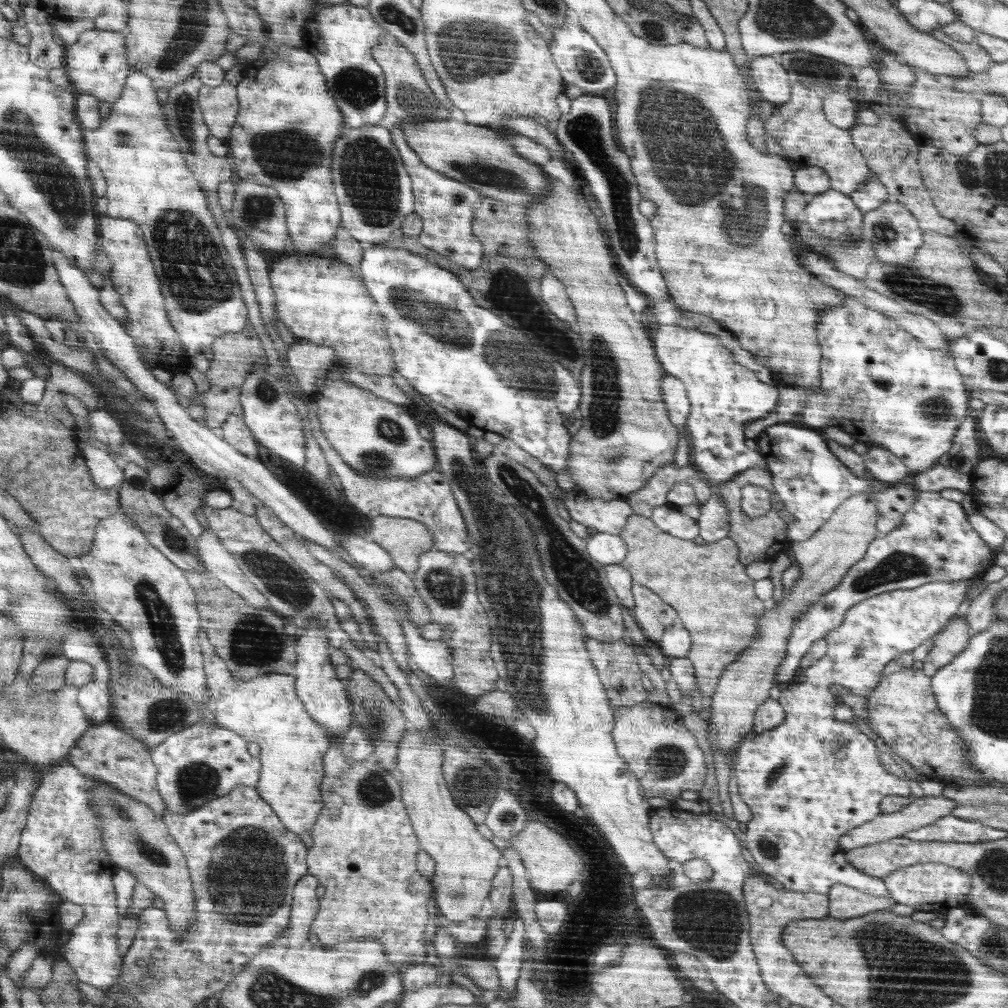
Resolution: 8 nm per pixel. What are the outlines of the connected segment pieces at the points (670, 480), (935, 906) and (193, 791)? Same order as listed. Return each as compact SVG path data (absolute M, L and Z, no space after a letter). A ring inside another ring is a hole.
M676 464L668 465L658 471L643 489L635 490L625 497L636 515L650 517L655 509L667 504L667 494L679 482L687 482L696 490L696 498L700 505L704 504L712 495L708 482L694 466L676 468Z
M939 863L914 864L898 868L882 880L886 883L891 898L922 912L947 911L949 908L962 907L971 891L970 876L966 872Z
M202 722L152 748L153 759L159 766L159 789L168 803L167 813L186 816L216 798L224 798L236 787L255 787L262 772L260 760L246 748L246 739L236 731Z

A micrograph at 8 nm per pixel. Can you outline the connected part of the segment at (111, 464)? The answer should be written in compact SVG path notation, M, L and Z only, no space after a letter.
M90 445L83 450L83 456L99 487L119 488L126 482L125 470L106 449Z

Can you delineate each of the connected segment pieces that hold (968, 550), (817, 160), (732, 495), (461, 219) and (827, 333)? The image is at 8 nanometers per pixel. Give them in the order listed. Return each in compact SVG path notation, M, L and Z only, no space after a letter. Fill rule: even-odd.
M920 492L913 508L906 514L905 523L870 542L866 554L846 571L841 581L795 620L787 642L787 654L779 664L774 684L783 688L796 681L801 670L800 661L808 649L842 625L854 604L883 592L910 590L929 582L970 580L985 573L989 569L989 558L992 565L996 563L995 558L968 522L967 515L962 504L943 498L940 492Z
M791 82L791 100L776 104L770 117L763 121L765 130L776 142L783 146L788 160L801 167L819 166L831 179L831 189L852 194L876 174L867 165L867 159L854 145L849 129L835 126L827 119L823 110L824 98L799 82Z
M752 467L752 469L744 470L743 473L732 478L731 481L726 481L722 485L718 485L717 492L719 492L723 504L728 509L727 517L731 526L728 537L736 543L739 550L740 562L748 565L752 564L752 562L770 561L778 556L779 553L785 554L785 551L790 547L790 542L787 538L787 523L778 516L778 511L783 508L785 509L785 504L776 494L774 485L772 484L771 474L767 469ZM746 485L761 486L762 488L766 488L770 493L771 509L764 516L750 518L747 514L744 514L740 501L742 487Z
M397 121L388 127L395 146L402 155L403 165L407 173L411 174L415 189L415 211L423 219L423 232L417 240L420 244L442 254L448 260L460 264L467 269L478 269L483 260L483 245L473 230L475 213L482 204L483 195L479 191L469 187L467 183L460 182L442 174L440 171L432 170L419 157L415 150L408 144L403 128Z
M848 297L840 306L824 309L819 316L818 340L824 362L820 374L824 388L820 384L819 392L804 390L808 404L798 422L816 430L838 426L858 442L869 446L880 444L910 471L926 471L938 464L944 454L951 452L952 439L970 410L970 393L963 386L963 375L955 367L951 352L931 350L903 330L902 324L896 323L894 318L872 310L854 297Z

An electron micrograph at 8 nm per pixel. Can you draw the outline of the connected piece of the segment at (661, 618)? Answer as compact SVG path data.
M634 582L631 589L635 597L635 608L632 610L635 621L647 639L659 642L679 614L646 586Z

